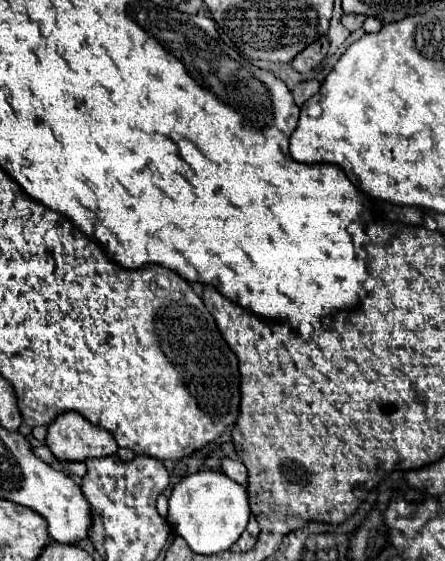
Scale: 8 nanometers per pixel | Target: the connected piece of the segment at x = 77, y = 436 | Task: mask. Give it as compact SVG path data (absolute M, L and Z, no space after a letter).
M65 411L65 413L57 415L53 419L53 423L47 425L45 443L57 459L65 459L65 461L85 461L89 457L105 457L105 455L117 453L117 449L119 449L113 435L109 435L109 431L91 425L77 411Z

